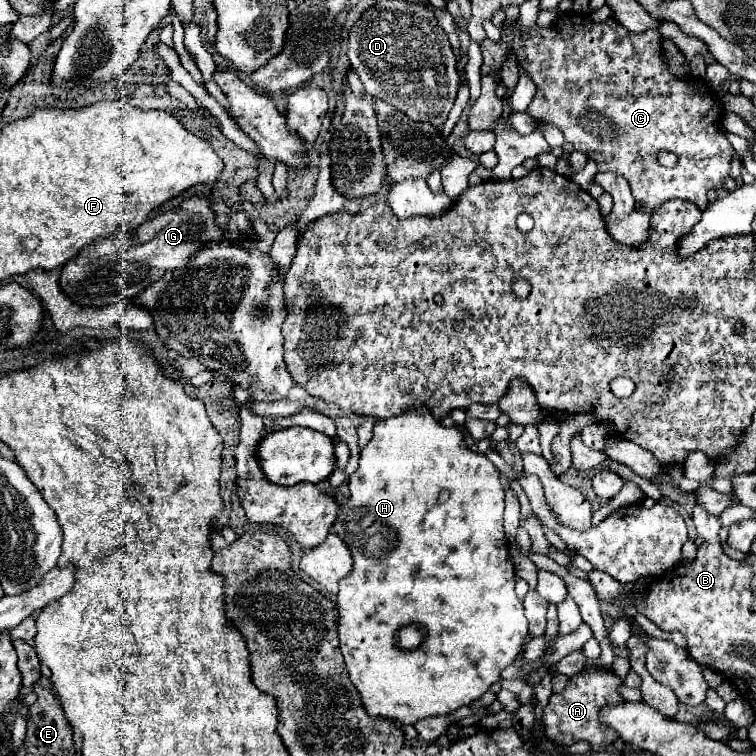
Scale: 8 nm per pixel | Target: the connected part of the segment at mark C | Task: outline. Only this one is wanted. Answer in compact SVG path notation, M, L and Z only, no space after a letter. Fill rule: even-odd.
M578 13L568 17L560 15L554 27L544 31L534 27L524 39L518 35L514 25L512 31L502 29L500 43L486 39L480 45L484 57L482 75L494 69L498 71L510 47L514 47L518 55L518 65L524 67L536 83L536 95L526 113L542 123L560 127L566 141L572 143L574 149L596 161L598 171L622 173L630 183L639 211L652 217L662 203L674 197L692 199L704 211L704 205L708 205L708 191L720 189L728 179L734 149L726 133L720 129L720 119L724 115L722 101L708 93L706 87L700 89L700 83L672 75L662 55L662 35L658 31L648 29L644 33L632 33L614 17L592 25L586 15ZM662 149L678 155L676 167L662 167L658 163L658 153Z

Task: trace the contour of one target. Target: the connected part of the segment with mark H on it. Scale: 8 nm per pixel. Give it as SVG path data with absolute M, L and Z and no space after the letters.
M420 405L420 409L406 409L400 415L374 425L374 437L360 451L358 469L350 475L348 489L350 497L344 505L340 505L340 513L332 525L332 533L336 533L348 545L354 559L352 573L340 581L340 593L336 601L340 613L338 639L350 681L358 689L368 715L384 717L403 725L414 725L427 717L454 713L456 709L480 699L490 689L490 685L500 679L502 669L516 659L522 641L528 637L528 621L522 599L514 593L514 565L502 527L504 489L500 485L498 469L486 459L486 455L470 451L460 431L440 425L440 421L432 417L424 405Z

